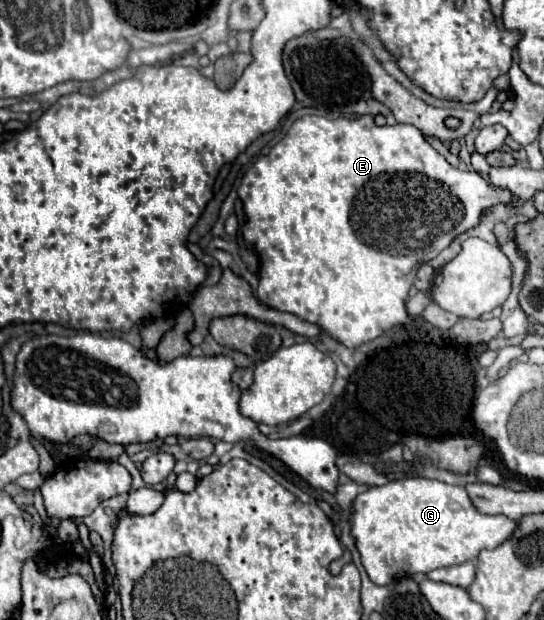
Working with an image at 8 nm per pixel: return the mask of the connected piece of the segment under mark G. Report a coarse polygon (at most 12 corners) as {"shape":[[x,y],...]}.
{"shape":[[404,478],[358,494],[370,580],[470,562],[518,528],[464,486]]}

